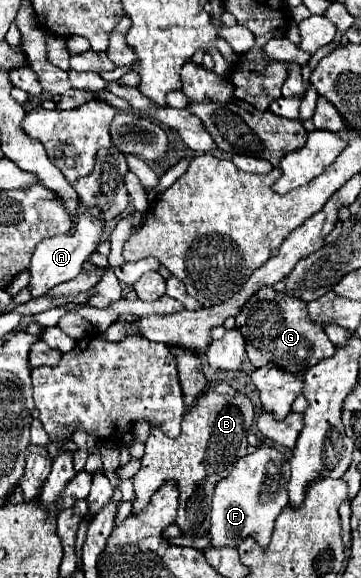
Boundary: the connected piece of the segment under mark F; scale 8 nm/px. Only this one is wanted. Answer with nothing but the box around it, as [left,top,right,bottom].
[210,447,290,549]

